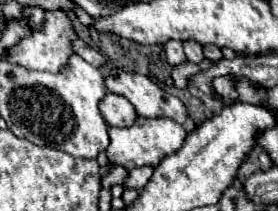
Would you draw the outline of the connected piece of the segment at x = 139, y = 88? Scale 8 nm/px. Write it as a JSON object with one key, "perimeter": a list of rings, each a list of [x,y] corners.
{"perimeter":[[[112,70],[106,78],[106,86],[110,92],[120,94],[132,102],[138,116],[144,118],[172,118],[178,124],[184,124],[188,114],[186,106],[158,84],[154,84],[148,76],[128,74],[124,70]]]}

